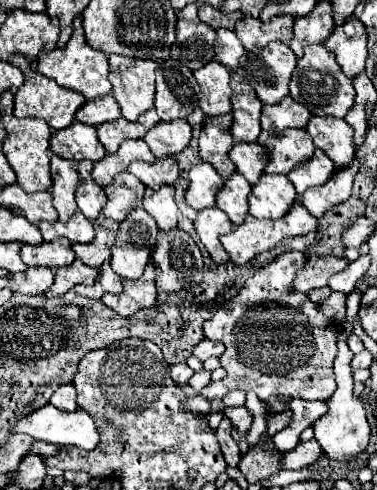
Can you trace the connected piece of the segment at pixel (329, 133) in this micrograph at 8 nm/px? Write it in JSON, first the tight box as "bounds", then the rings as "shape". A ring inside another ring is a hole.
{"bounds":[307,116,355,168],"shape":[[[313,116],[307,124],[307,132],[311,134],[317,148],[321,148],[337,168],[347,168],[355,160],[355,144],[353,144],[353,128],[333,116]]]}

